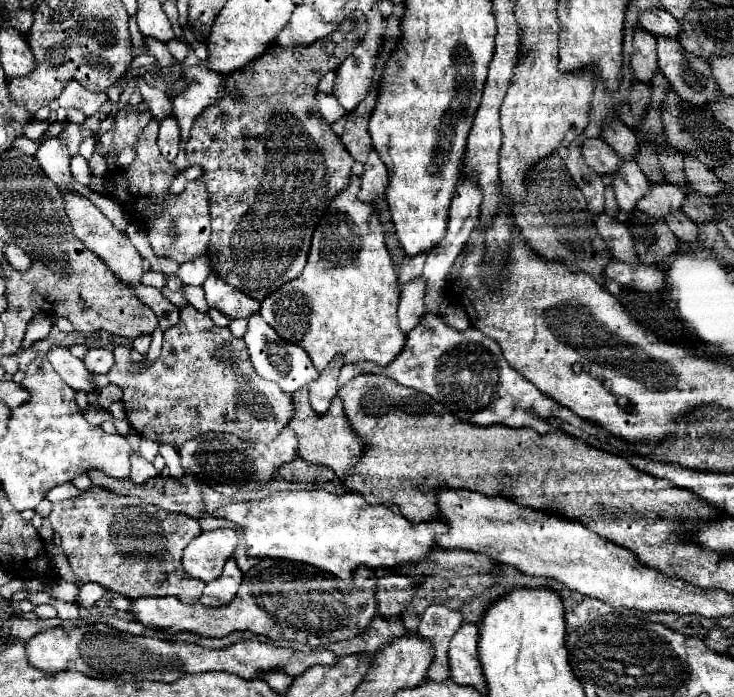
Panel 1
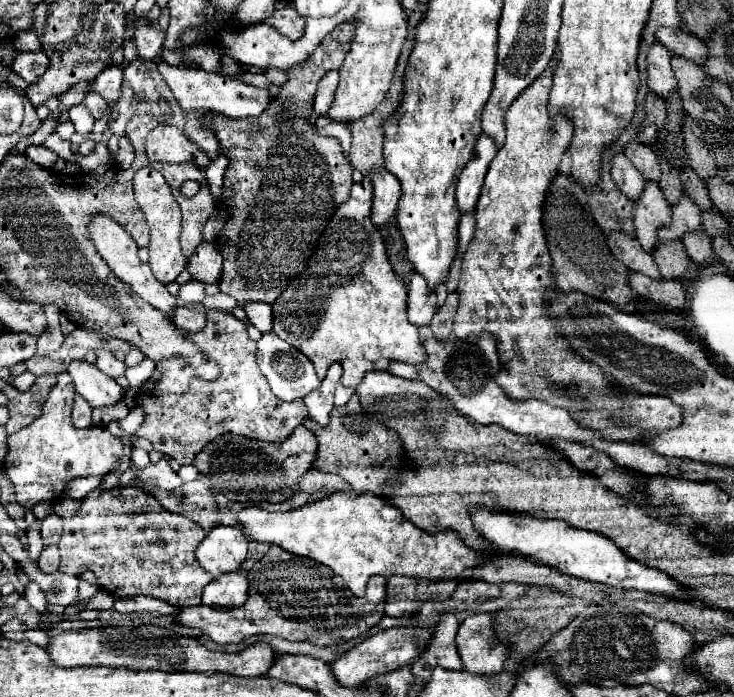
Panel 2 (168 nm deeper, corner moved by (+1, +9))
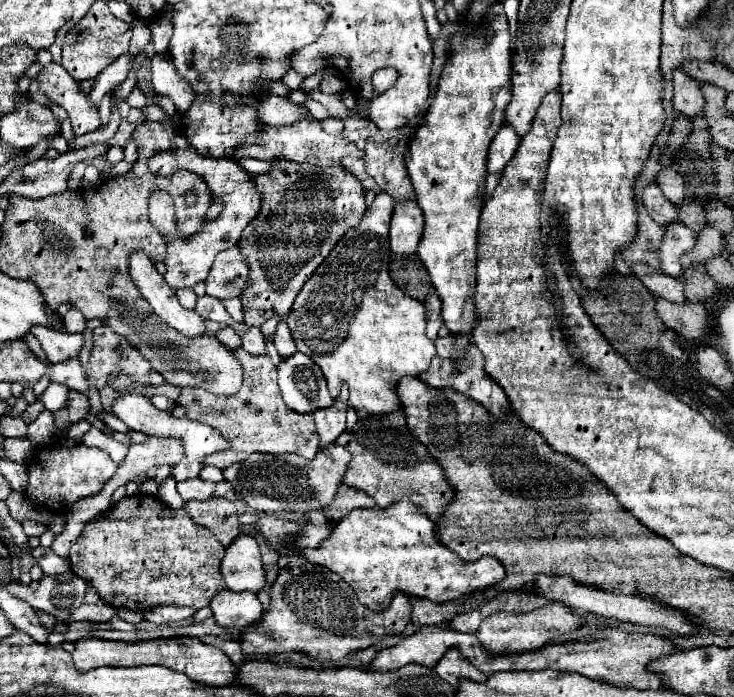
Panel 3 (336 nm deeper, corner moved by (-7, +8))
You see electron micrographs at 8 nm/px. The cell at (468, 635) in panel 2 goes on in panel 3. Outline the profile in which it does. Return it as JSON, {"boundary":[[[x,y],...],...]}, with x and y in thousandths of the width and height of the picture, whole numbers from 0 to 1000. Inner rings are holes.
{"boundary":[[[749,864],[747,869],[730,872],[719,881],[670,881],[654,895],[649,912],[654,915],[657,927],[670,938],[689,938],[689,935],[719,935],[733,933],[749,921],[757,907],[779,907],[798,895],[793,881],[766,864]]]}

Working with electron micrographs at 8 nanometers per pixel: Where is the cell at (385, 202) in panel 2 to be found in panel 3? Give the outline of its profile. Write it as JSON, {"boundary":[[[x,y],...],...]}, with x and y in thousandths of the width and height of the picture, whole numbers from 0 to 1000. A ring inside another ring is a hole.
{"boundary":[[[561,287],[540,293],[531,319],[531,362],[556,367],[567,364],[578,330],[578,307]]]}

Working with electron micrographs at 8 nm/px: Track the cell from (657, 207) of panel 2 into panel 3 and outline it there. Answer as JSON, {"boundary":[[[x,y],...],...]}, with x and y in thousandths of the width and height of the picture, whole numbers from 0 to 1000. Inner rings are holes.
{"boundary":[[[916,321],[913,327],[907,327],[905,336],[905,347],[899,353],[899,379],[902,379],[902,390],[916,396],[916,399],[926,399],[932,393],[932,385],[926,379],[926,367],[940,362],[948,350],[948,333],[943,333],[935,321]]]}

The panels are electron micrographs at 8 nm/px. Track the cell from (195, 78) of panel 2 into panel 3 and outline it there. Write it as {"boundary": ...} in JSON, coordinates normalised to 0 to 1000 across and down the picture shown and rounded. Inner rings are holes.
{"boundary":[[[368,135],[360,141],[360,146],[354,146],[354,172],[365,181],[395,181],[401,175],[409,175],[414,166],[417,158],[398,149],[392,141]]]}

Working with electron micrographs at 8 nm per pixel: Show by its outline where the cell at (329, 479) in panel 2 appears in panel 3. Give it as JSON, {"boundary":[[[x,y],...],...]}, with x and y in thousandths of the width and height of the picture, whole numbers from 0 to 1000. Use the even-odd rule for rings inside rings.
{"boundary":[[[466,694],[452,729],[460,735],[477,735],[485,729],[512,729],[512,720],[499,706],[490,706],[485,700]]]}

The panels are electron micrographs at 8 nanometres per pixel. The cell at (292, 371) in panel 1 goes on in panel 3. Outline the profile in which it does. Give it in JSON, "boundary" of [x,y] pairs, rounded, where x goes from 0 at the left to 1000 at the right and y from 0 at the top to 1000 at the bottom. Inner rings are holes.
{"boundary":[[[411,505],[381,519],[379,554],[390,582],[406,594],[422,594],[455,580],[441,537],[433,531],[428,516]]]}

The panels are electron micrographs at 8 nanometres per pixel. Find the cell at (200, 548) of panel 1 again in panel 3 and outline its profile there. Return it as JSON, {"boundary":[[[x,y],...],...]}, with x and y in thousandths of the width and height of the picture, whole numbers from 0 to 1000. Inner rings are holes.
{"boundary":[[[327,766],[327,772],[322,772],[322,778],[316,778],[316,783],[308,786],[305,801],[302,801],[302,826],[305,826],[305,835],[308,835],[311,846],[316,846],[316,849],[338,846],[338,849],[351,852],[360,844],[360,838],[362,838],[362,815],[360,815],[357,801],[354,801],[351,778],[343,769]]]}

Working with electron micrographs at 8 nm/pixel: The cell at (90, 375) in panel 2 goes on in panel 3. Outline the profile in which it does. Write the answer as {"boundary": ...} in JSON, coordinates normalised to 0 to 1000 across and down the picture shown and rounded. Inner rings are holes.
{"boundary":[[[172,565],[172,568],[161,571],[161,577],[155,580],[155,594],[163,603],[169,603],[183,620],[193,620],[199,626],[213,626],[213,628],[243,628],[243,631],[248,631],[248,637],[251,637],[251,657],[234,674],[234,683],[237,683],[240,692],[270,686],[275,671],[278,671],[278,657],[292,651],[292,648],[300,648],[300,646],[311,643],[311,634],[289,611],[264,605],[264,603],[256,603],[256,600],[237,600],[232,591],[221,591],[221,588],[210,585],[202,568]]]}

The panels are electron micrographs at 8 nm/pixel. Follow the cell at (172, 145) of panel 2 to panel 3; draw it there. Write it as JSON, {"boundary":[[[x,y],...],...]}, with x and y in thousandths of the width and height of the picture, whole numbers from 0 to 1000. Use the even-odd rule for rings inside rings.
{"boundary":[[[253,209],[251,215],[240,212],[240,221],[210,221],[207,232],[202,232],[202,238],[210,247],[234,247],[234,244],[240,244],[240,238],[253,241],[253,244],[264,247],[267,253],[272,253],[283,264],[289,287],[300,287],[305,293],[305,304],[300,304],[289,319],[283,319],[283,324],[278,324],[270,336],[264,336],[259,341],[247,341],[240,331],[237,296],[234,296],[232,281],[223,278],[223,275],[213,275],[204,284],[204,313],[207,313],[207,321],[229,344],[229,373],[226,373],[226,396],[223,396],[223,402],[226,402],[226,407],[234,416],[262,413],[270,405],[281,402],[294,364],[300,364],[302,359],[316,356],[316,353],[322,353],[327,347],[330,330],[354,304],[357,278],[351,275],[343,250],[338,250],[322,230],[316,230],[316,227],[302,227],[302,230],[272,227],[272,221],[267,221],[267,215],[262,215],[259,209]]]}

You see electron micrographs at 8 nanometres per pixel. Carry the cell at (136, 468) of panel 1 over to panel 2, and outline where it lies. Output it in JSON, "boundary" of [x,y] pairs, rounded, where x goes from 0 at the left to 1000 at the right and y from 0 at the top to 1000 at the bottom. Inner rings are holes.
{"boundary":[[[218,659],[215,664],[202,664],[199,670],[174,670],[172,679],[163,684],[163,696],[177,696],[177,690],[183,687],[193,687],[193,690],[207,690],[213,693],[218,702],[234,704],[243,702],[248,696],[248,687],[232,673],[226,659]]]}

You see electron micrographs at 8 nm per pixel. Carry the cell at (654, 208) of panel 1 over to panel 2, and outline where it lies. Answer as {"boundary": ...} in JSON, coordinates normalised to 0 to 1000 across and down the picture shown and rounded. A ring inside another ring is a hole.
{"boundary":[[[926,283],[924,291],[913,294],[916,314],[913,323],[899,326],[896,343],[899,346],[913,346],[913,343],[926,343],[937,329],[954,329],[954,297],[937,283]]]}

